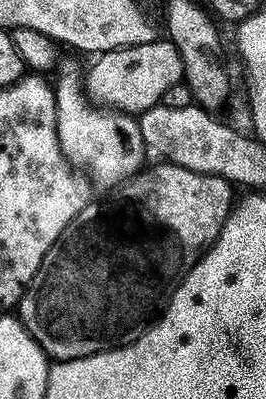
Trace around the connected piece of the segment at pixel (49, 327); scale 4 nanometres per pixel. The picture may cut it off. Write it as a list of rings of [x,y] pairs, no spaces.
[[[147,164],[141,173],[134,174],[121,188],[109,194],[109,197],[111,196],[110,201],[97,201],[97,199],[94,199],[87,203],[74,216],[72,223],[68,223],[68,227],[64,227],[62,236],[50,248],[48,255],[44,255],[44,263],[40,263],[32,283],[26,288],[22,298],[18,300],[16,306],[18,320],[30,332],[32,339],[36,339],[36,343],[40,343],[40,347],[46,352],[47,358],[51,362],[57,363],[59,361],[80,359],[81,357],[91,357],[93,353],[102,353],[106,349],[122,349],[126,345],[131,345],[151,324],[152,318],[163,300],[162,288],[165,287],[166,280],[174,276],[174,278],[177,278],[183,271],[191,269],[197,263],[198,258],[214,244],[214,241],[220,235],[220,231],[224,227],[227,217],[230,216],[232,206],[236,201],[236,196],[234,197],[235,186],[231,182],[225,181],[222,177],[213,177],[207,173],[197,173],[179,165],[158,164],[162,165]]]

